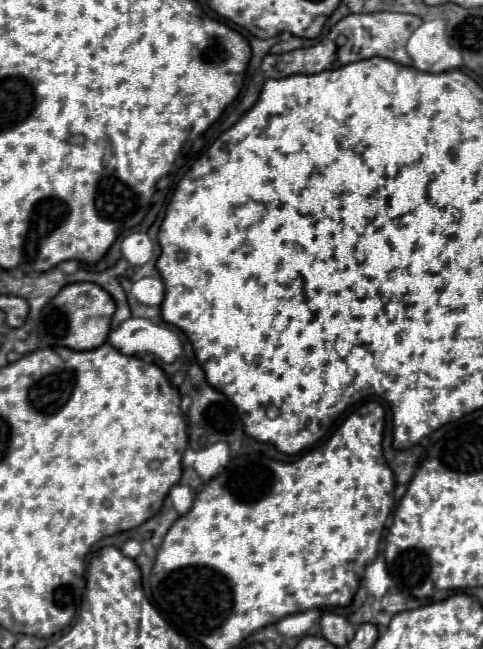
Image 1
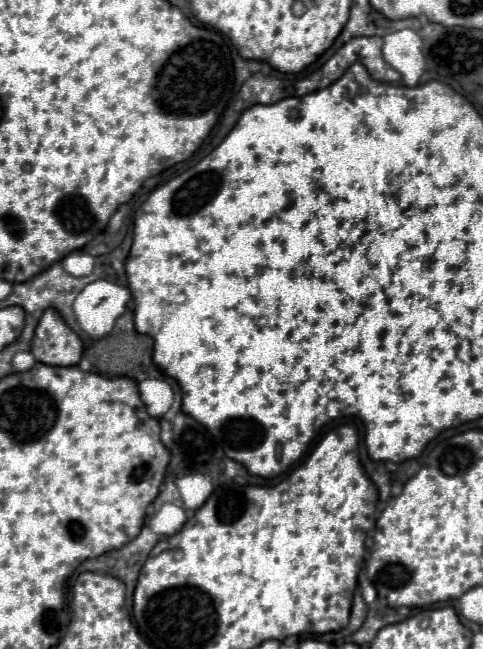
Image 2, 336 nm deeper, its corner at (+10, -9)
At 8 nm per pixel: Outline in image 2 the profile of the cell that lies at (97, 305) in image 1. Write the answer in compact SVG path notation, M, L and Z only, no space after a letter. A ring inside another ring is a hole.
M49 308L41 316L31 342L35 360L49 366L75 366L81 360L81 352L81 338L63 322L57 310Z

